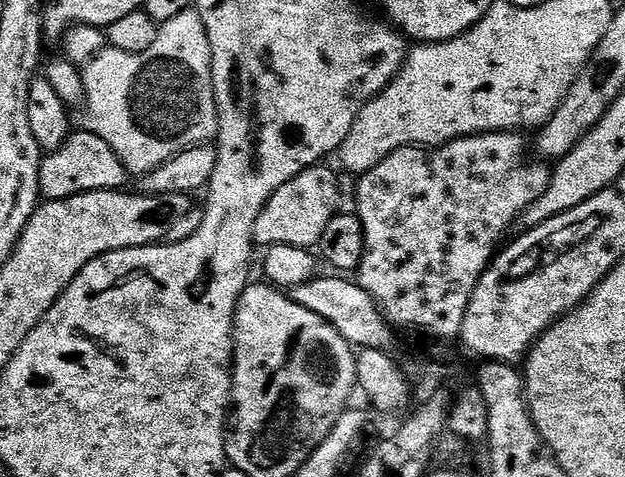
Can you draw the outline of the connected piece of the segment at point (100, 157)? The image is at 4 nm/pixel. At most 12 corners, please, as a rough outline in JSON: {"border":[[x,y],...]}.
{"border":[[71,133],[42,159],[42,198],[121,190],[128,171],[100,136]]}

